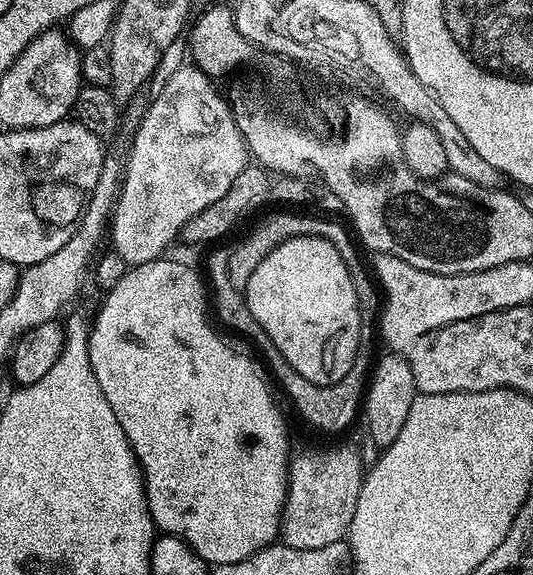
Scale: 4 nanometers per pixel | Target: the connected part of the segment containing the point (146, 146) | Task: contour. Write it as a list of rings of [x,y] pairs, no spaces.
[[[186,64],[167,80],[163,92],[152,95],[153,103],[141,118],[137,134],[132,135],[133,147],[129,150],[129,165],[125,167],[125,181],[111,219],[112,249],[129,266],[153,262],[166,253],[176,238],[182,237],[186,224],[203,208],[211,208],[215,200],[227,196],[227,188],[235,184],[235,176],[250,165],[251,155],[245,145],[245,137],[233,119],[226,95],[217,91],[210,75],[204,74],[196,64]]]

